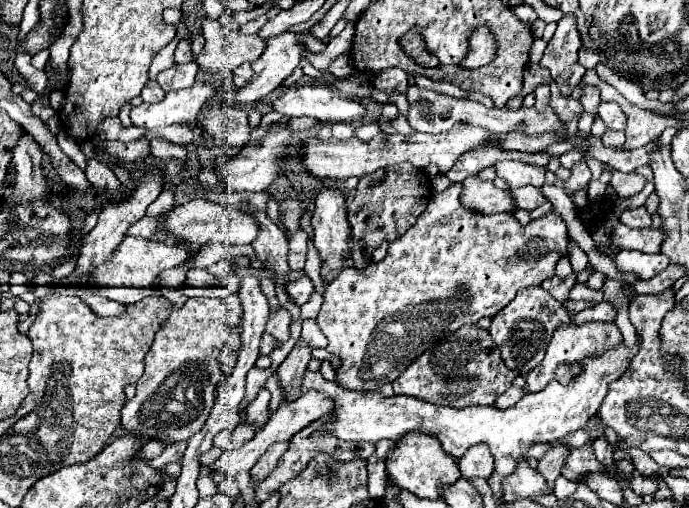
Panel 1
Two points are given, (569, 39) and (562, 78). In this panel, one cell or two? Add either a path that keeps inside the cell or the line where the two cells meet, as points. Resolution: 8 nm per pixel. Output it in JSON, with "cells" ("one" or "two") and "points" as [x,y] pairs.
{"cells":"one","points":[[563,58]]}

